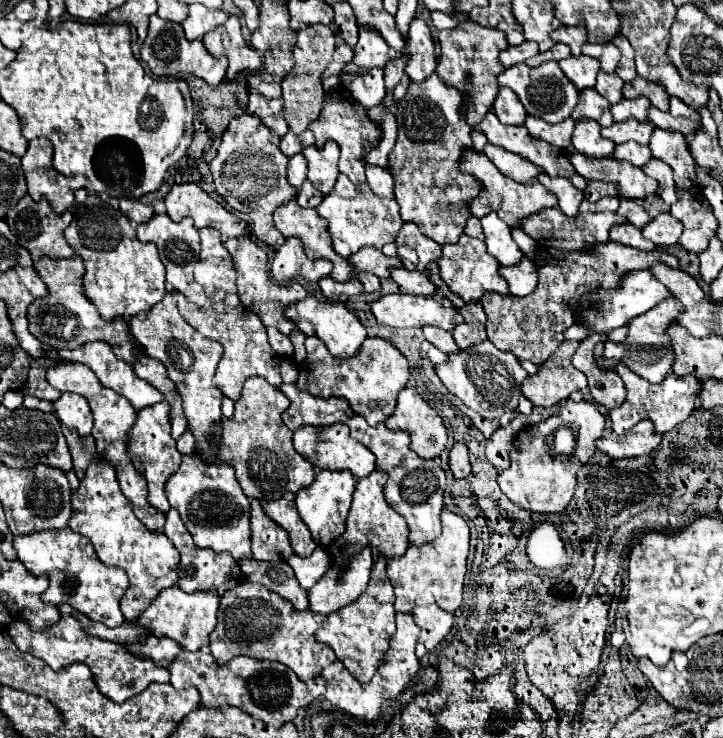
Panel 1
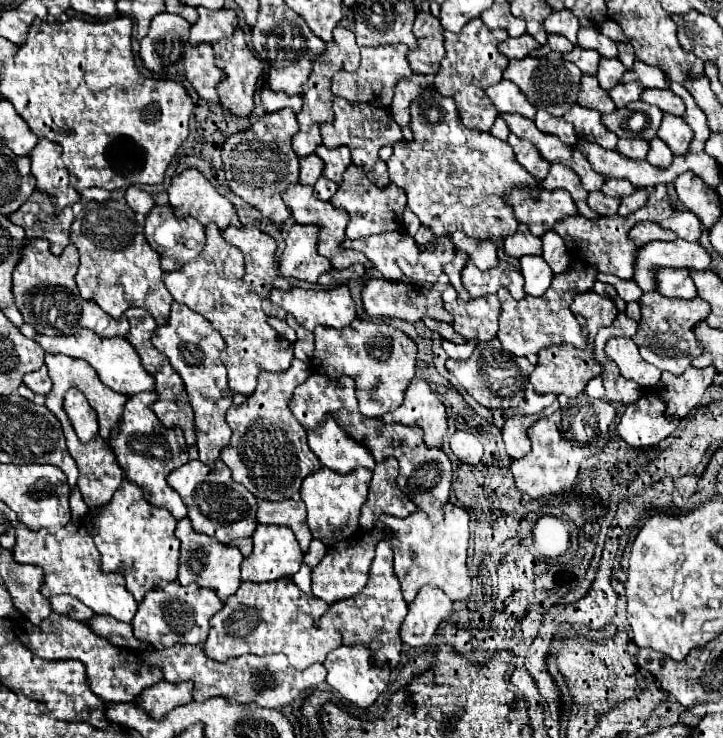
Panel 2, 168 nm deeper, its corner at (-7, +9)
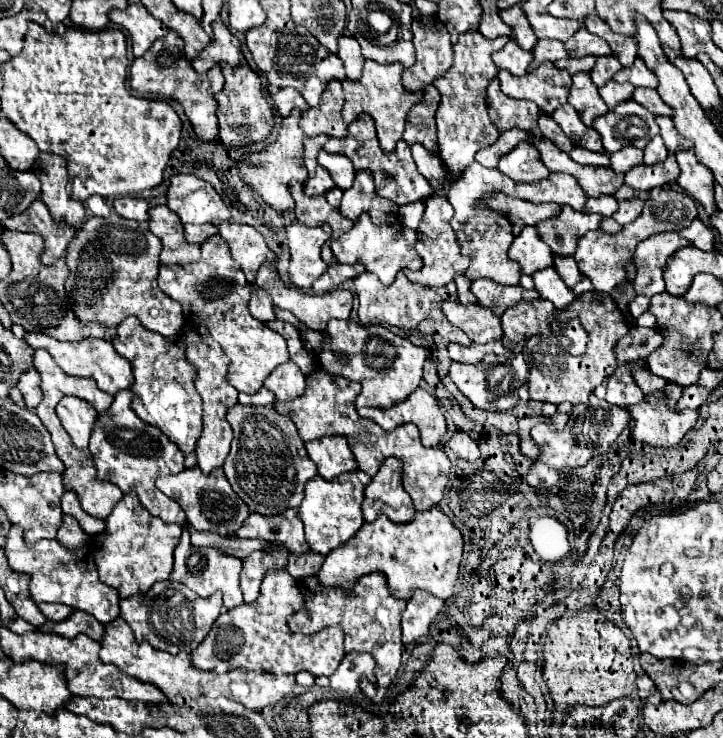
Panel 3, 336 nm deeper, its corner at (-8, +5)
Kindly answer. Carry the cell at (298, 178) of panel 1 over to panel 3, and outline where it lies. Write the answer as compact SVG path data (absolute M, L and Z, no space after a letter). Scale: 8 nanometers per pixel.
M318 166L318 168L316 168L316 176L312 176L312 178L306 180L304 192L306 192L308 196L316 196L316 194L326 194L326 192L332 190L334 186L336 186L336 184L332 182L328 170L322 168L322 166Z

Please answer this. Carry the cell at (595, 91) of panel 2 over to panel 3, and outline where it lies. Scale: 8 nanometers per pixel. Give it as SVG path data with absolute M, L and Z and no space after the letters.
M590 74L572 76L572 90L568 94L568 102L576 108L586 126L592 126L592 120L596 116L608 112L608 106L600 98L596 84L590 80Z

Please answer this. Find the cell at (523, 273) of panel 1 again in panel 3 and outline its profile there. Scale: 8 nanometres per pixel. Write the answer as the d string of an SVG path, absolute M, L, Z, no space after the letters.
M554 268L538 270L536 274L532 274L532 278L536 282L540 298L550 300L558 310L564 310L574 302L576 294L572 292L572 288L566 286L566 282L560 278L560 274Z

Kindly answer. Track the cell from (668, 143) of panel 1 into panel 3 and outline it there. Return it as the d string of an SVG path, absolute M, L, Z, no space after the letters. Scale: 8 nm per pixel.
M658 116L658 118L656 118L656 124L660 126L660 136L664 138L664 144L666 144L666 148L668 148L672 154L676 154L676 152L680 152L680 150L692 148L692 142L688 142L688 140L674 128L672 118Z

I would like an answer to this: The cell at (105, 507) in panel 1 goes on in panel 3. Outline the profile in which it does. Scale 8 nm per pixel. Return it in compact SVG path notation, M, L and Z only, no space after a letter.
M136 492L122 496L112 514L106 518L106 530L90 544L100 582L112 586L120 598L146 594L154 582L168 580L174 562L172 554L180 542L180 536L182 528L178 524L164 524L160 518L150 516L148 510L140 506Z

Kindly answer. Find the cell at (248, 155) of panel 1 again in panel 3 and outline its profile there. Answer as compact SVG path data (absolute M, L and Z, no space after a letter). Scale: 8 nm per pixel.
M292 110L290 116L284 118L280 134L278 134L274 144L266 146L264 152L258 152L258 154L250 156L248 162L238 162L238 170L240 170L242 178L246 180L246 184L250 188L254 188L262 196L262 200L268 202L278 212L294 210L294 202L292 202L292 196L290 196L290 190L288 190L290 180L304 182L308 178L306 166L304 166L304 160L302 160L302 154L304 154L304 148L302 148L304 132L298 126L300 116L302 116L300 110Z

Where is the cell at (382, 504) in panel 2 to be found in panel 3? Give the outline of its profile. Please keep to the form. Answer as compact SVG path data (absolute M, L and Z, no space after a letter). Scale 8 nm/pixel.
M386 458L378 470L378 474L370 480L370 484L364 490L364 502L362 502L362 512L364 520L372 522L378 518L378 514L386 514L392 522L396 524L408 524L412 522L416 510L412 506L410 496L406 494L402 486L402 462L398 458Z

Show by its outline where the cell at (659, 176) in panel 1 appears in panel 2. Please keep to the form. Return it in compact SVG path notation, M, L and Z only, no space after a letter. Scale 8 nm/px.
M653 138L651 140L651 150L647 154L647 162L651 166L657 166L657 168L663 170L673 162L673 152L671 152L671 148L667 148L665 142L661 142L659 138Z

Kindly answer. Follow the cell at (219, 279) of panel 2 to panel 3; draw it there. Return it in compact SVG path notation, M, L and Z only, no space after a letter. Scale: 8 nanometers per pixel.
M218 234L202 244L202 258L198 262L188 266L160 266L158 286L182 304L188 322L208 328L212 338L222 346L224 354L230 358L228 382L238 392L258 392L270 372L290 360L284 338L250 316L250 290L240 290L240 270L234 266L228 244Z

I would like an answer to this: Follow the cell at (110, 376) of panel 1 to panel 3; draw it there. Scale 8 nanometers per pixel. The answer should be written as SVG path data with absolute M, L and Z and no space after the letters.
M30 332L24 336L24 340L32 346L32 348L44 348L46 352L50 352L50 356L56 360L56 364L68 374L68 376L78 376L78 378L92 378L100 390L108 392L108 394L116 394L120 390L130 388L130 384L134 382L134 374L132 374L132 366L130 362L116 354L114 346L106 340L100 338L86 338L82 342L60 342L56 338L50 338L46 334L40 332Z

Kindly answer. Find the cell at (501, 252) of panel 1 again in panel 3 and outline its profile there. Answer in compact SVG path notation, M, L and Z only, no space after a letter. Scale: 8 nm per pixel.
M526 226L522 234L514 240L508 252L510 260L518 262L522 266L522 272L532 276L538 270L544 270L548 266L554 266L554 254L546 242L540 240L540 234L536 228Z

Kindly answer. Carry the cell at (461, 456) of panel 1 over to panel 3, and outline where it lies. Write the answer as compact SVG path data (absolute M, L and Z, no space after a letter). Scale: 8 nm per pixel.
M456 432L456 434L448 440L448 446L450 446L460 458L464 458L464 460L468 460L468 462L478 460L478 456L480 456L480 450L478 450L476 442L474 442L468 434L464 434L464 432Z

